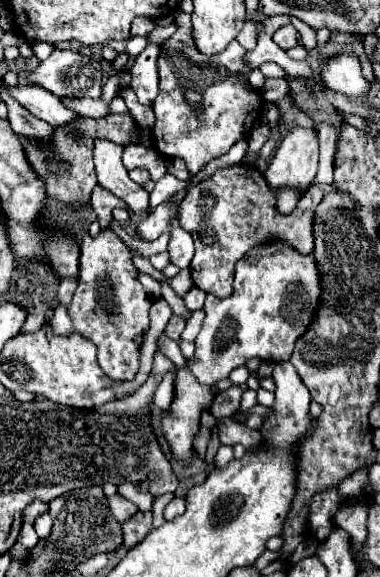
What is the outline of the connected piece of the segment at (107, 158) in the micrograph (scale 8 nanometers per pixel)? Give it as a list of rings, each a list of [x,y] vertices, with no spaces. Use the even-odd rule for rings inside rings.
[[[98,141],[98,145],[94,145],[94,165],[98,183],[122,201],[126,201],[132,213],[146,217],[150,213],[149,192],[124,175],[122,149],[124,147],[118,147],[110,141]]]

